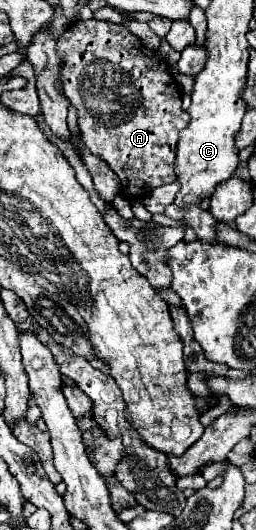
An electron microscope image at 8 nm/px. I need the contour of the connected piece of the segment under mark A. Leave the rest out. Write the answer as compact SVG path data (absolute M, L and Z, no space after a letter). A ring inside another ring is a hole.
M76 21L66 27L64 35L56 41L56 53L62 59L60 79L66 97L78 109L78 125L82 141L92 155L106 161L122 183L126 199L140 199L152 189L176 179L176 143L178 133L188 125L188 113L182 111L182 97L174 85L168 63L158 51L150 51L142 41L122 23L110 21Z

